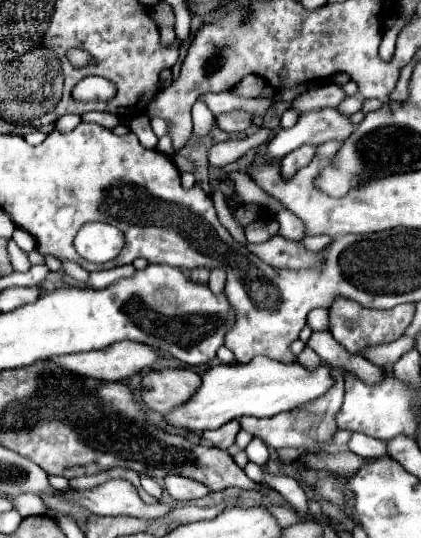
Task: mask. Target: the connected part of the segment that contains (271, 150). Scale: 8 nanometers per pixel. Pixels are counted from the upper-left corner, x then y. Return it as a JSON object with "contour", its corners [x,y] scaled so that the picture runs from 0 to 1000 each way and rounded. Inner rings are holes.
{"contour":[[[765,201],[765,204],[741,204],[736,212],[717,212],[708,219],[708,227],[694,234],[694,238],[670,238],[656,245],[656,253],[637,264],[637,275],[632,275],[632,286],[637,294],[646,297],[665,297],[675,294],[679,286],[689,286],[694,279],[703,279],[708,271],[717,268],[770,268],[779,260],[822,260],[831,249],[841,245],[841,230],[831,227],[831,216],[812,212],[803,201]]]}

